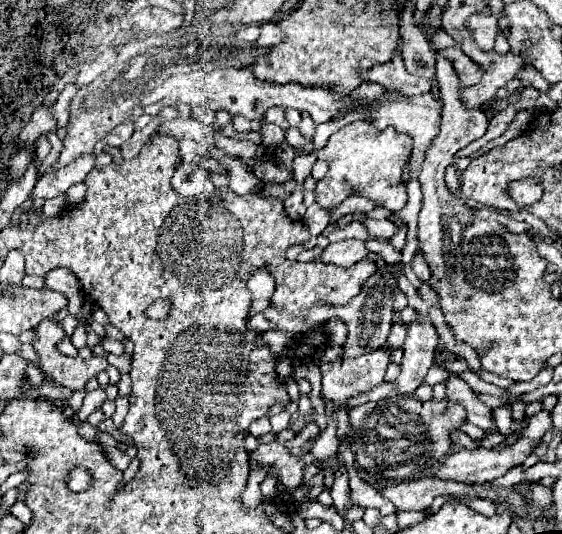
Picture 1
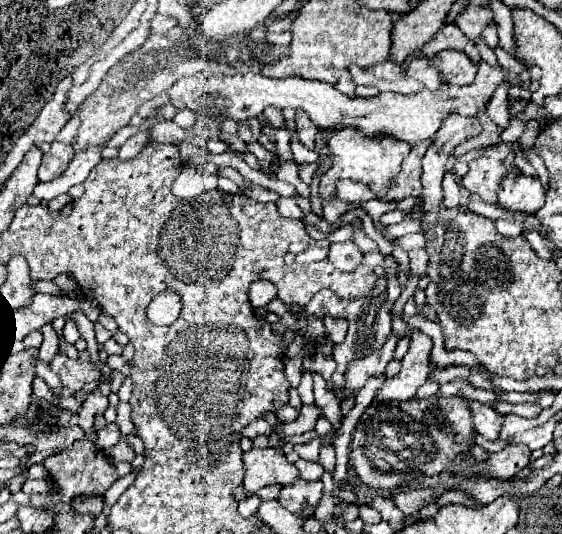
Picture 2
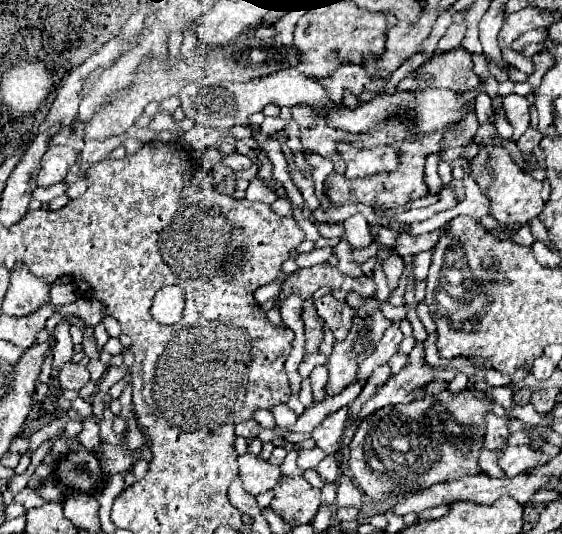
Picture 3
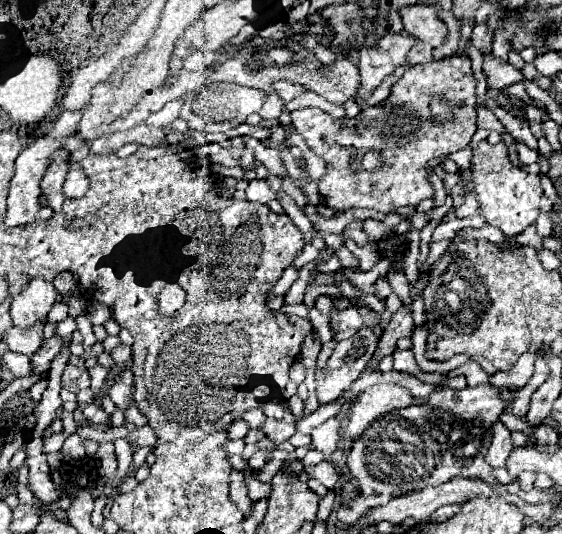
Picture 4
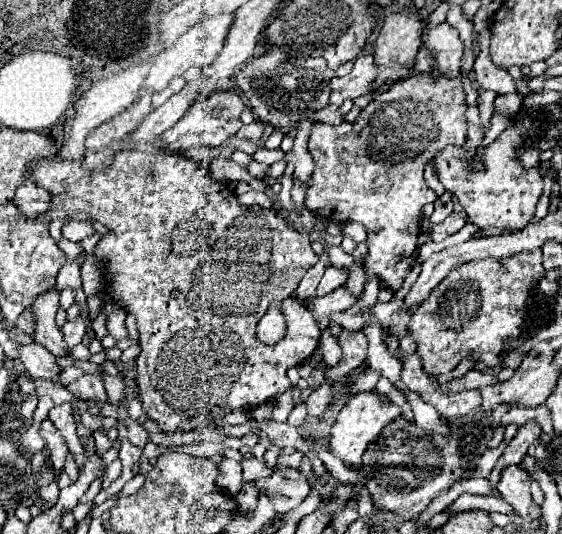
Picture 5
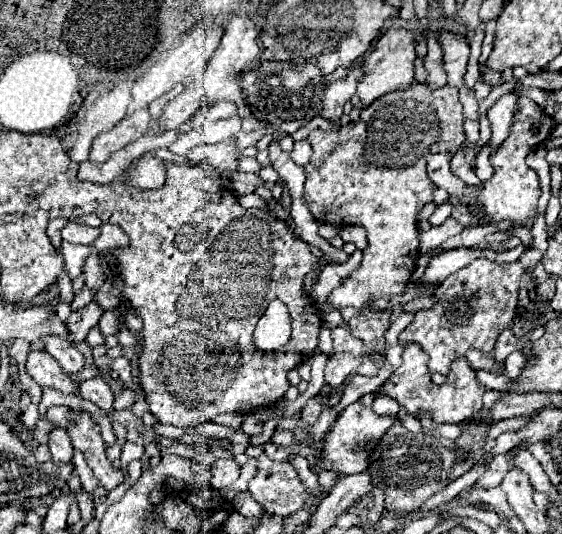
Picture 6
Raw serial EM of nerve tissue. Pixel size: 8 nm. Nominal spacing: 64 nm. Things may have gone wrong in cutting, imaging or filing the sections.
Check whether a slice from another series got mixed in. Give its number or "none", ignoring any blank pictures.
none

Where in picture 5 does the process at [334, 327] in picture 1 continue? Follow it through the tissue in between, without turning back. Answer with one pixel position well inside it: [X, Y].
[355, 347]

